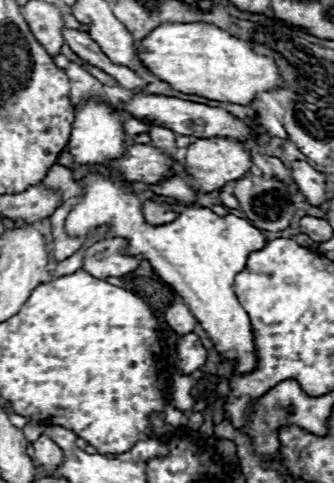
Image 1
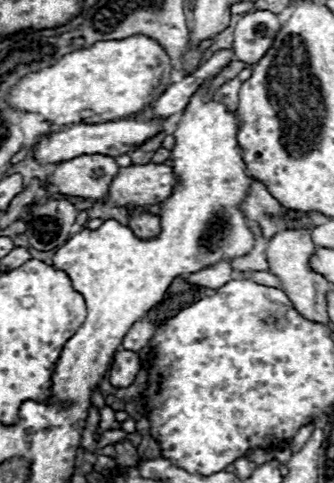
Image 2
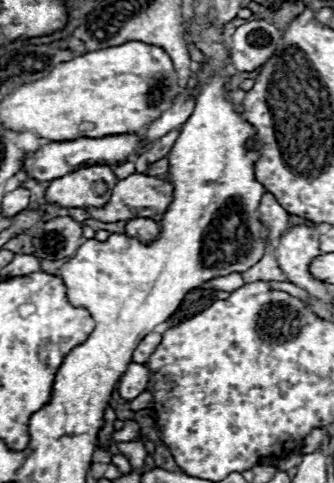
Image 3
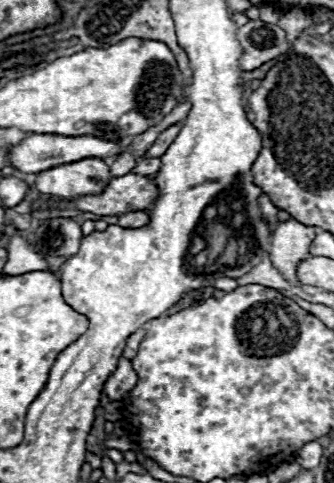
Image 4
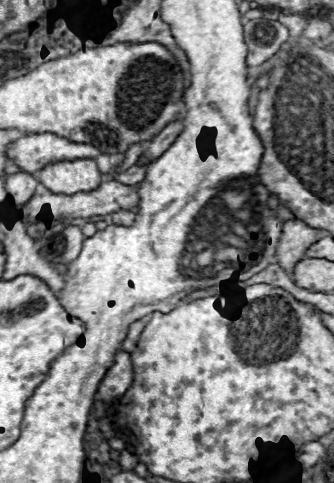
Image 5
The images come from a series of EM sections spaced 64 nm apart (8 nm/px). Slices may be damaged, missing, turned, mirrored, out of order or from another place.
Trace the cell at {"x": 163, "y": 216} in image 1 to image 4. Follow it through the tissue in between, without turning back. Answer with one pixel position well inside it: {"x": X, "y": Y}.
{"x": 138, "y": 219}

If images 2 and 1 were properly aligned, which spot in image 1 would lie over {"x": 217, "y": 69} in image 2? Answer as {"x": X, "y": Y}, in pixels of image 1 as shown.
{"x": 86, "y": 54}

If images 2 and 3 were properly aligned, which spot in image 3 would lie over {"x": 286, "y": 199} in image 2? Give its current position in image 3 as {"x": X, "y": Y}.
{"x": 294, "y": 207}

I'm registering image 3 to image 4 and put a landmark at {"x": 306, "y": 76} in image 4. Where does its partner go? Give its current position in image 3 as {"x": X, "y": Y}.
{"x": 301, "y": 73}

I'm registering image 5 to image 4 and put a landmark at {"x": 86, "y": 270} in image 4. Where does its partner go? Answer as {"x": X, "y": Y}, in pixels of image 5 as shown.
{"x": 84, "y": 270}

